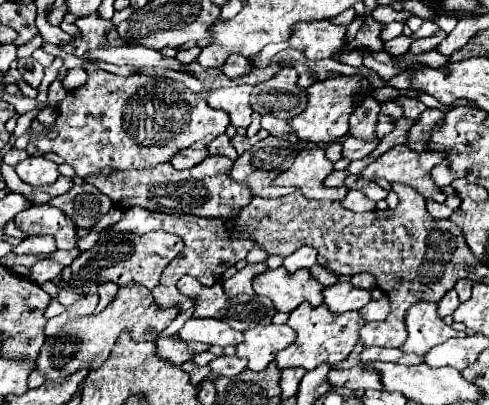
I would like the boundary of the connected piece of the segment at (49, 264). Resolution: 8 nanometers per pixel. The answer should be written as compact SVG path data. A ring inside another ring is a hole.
M40 260L40 262L34 264L32 276L30 276L30 278L32 278L36 284L44 284L46 280L54 280L62 270L64 270L64 266L58 264L58 262L52 262L52 260Z

